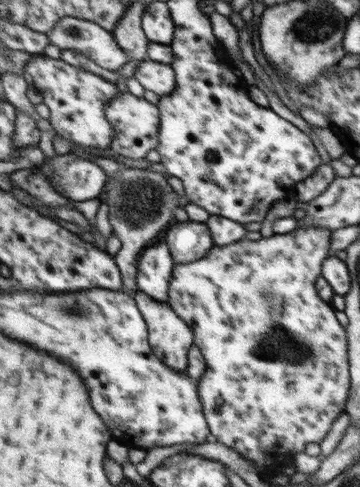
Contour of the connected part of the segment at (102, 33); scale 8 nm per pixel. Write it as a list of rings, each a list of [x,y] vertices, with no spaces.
[[[62,17],[48,33],[49,43],[61,51],[74,50],[108,71],[118,71],[129,61],[116,43],[113,33],[92,20]]]

